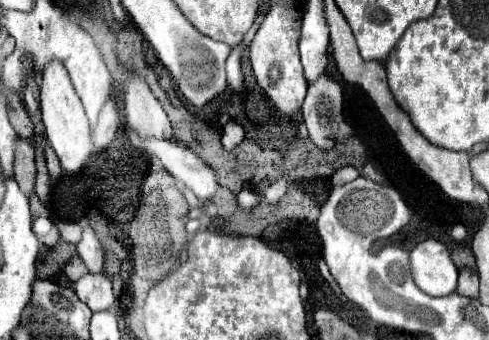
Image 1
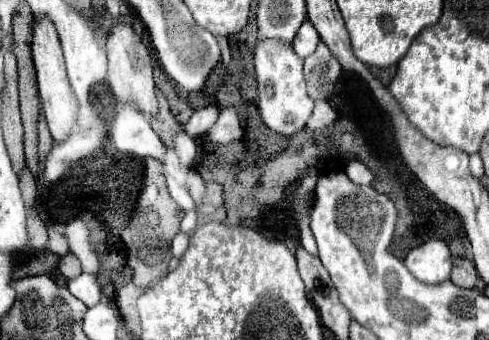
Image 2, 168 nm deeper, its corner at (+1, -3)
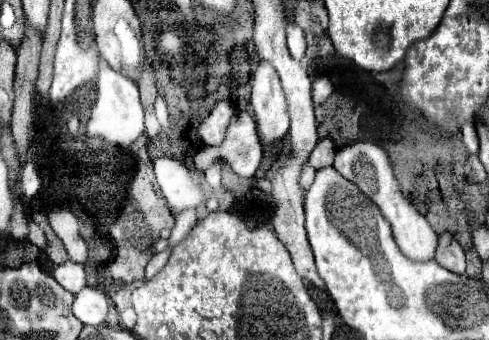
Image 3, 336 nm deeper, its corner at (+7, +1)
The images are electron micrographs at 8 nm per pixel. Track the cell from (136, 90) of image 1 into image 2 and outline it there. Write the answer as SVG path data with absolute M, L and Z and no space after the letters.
M116 22L110 28L108 42L106 42L106 54L108 54L108 82L116 98L136 102L138 108L146 116L156 116L158 112L158 100L156 100L156 86L152 80L152 58L140 36L134 32L134 28L126 22Z

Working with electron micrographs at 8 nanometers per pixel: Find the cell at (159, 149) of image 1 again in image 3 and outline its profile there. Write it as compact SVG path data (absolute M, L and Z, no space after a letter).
M100 60L100 72L96 78L96 102L92 106L86 130L90 136L100 136L102 140L122 148L128 148L132 142L136 142L136 138L144 134L144 110L136 82L116 74L104 60Z

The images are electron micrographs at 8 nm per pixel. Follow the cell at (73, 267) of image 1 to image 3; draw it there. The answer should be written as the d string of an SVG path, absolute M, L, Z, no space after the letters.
M46 224L46 226L42 226L42 228L44 228L46 238L48 238L48 248L46 248L48 258L50 258L56 266L64 264L64 262L68 260L68 252L64 250L64 244L60 242L60 238L56 238L56 234L52 234L52 228L50 228L48 224Z

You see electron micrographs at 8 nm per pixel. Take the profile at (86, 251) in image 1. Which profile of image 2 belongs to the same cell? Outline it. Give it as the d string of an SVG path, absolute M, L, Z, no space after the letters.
M74 220L66 224L64 236L68 240L70 252L76 254L76 258L82 264L82 272L96 274L98 272L98 254L90 242L90 232L82 220Z

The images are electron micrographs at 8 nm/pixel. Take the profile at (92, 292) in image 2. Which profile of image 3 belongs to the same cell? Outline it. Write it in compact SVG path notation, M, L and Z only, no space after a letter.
M72 260L56 266L54 278L56 278L56 282L58 282L62 288L66 288L66 290L72 292L72 294L78 294L78 292L86 286L84 266L80 266L80 264L72 262Z

